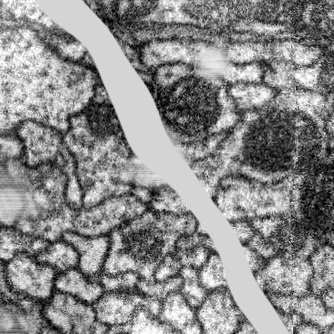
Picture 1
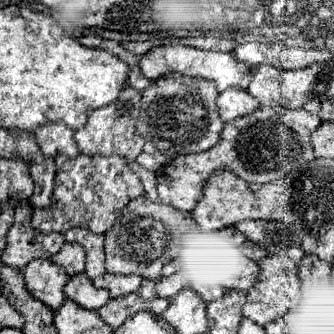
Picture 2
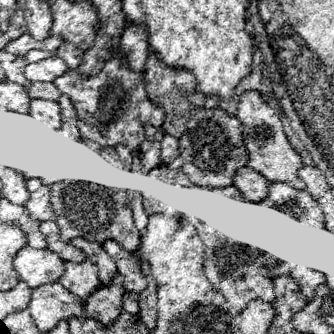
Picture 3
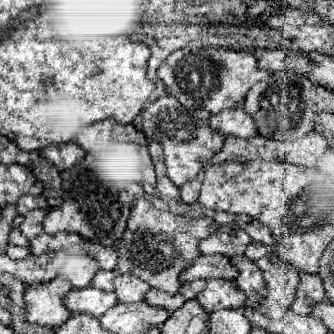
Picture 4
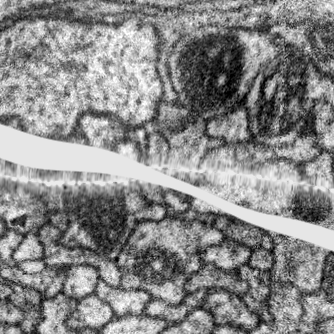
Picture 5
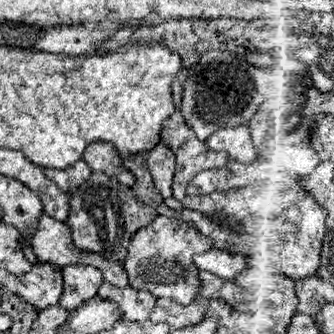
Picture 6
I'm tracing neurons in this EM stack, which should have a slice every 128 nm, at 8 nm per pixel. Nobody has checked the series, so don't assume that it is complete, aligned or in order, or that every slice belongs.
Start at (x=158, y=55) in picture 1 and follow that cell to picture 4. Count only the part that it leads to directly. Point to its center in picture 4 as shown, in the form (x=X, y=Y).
(x=216, y=80)

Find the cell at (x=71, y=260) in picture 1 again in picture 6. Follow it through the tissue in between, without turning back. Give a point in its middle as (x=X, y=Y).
(x=80, y=283)

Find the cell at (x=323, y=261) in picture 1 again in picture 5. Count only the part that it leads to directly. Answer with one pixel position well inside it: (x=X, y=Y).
(x=318, y=307)

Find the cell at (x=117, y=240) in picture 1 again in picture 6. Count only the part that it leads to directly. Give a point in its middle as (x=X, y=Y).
(x=160, y=259)

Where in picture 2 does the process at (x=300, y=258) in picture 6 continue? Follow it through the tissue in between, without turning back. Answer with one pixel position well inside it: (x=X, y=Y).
(x=320, y=202)

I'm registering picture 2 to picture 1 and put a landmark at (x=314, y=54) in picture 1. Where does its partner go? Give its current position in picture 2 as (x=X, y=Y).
(x=303, y=57)

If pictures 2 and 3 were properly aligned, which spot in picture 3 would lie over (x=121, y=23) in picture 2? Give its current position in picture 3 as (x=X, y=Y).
(x=274, y=40)

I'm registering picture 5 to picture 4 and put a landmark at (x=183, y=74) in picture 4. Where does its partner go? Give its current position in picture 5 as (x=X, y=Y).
(x=183, y=66)

